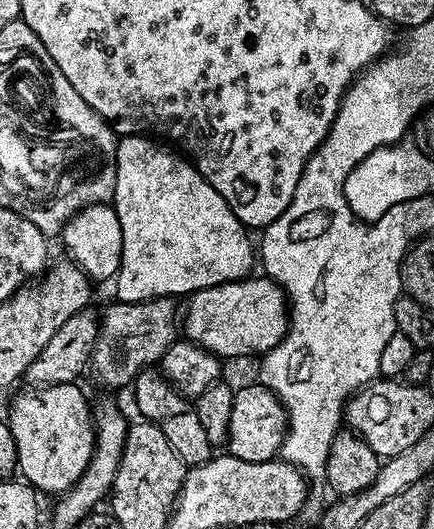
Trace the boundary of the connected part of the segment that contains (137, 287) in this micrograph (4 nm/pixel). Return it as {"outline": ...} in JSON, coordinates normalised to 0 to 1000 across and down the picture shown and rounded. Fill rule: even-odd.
{"outline":[[[341,255],[283,257],[270,267],[270,335],[265,336],[265,359],[260,361],[256,391],[270,399],[274,427],[283,442],[279,509],[270,512],[265,524],[265,539],[270,537],[267,565],[281,575],[309,575],[323,567],[348,567],[366,560],[408,563],[415,561],[415,552],[442,556],[470,544],[484,544],[486,541],[530,537],[544,529],[567,527],[588,507],[585,456],[583,461],[574,456],[576,440],[569,437],[565,425],[551,420],[551,412],[541,412],[532,389],[523,389],[523,382],[505,367],[505,359],[495,359],[495,352],[486,352],[486,344],[477,344],[468,336],[468,329],[459,329],[459,321],[445,316],[424,293],[410,291],[406,285],[399,285],[401,289],[378,287],[362,272],[369,270],[364,270],[359,263],[346,261]]]}

